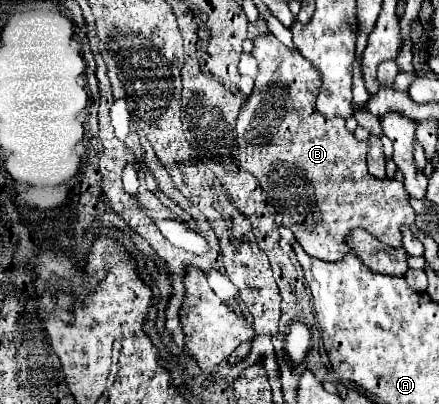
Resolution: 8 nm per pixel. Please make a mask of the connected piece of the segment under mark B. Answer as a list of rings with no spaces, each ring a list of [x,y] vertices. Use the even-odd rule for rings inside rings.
[[[272,34],[254,38],[252,56],[258,60],[258,76],[254,90],[240,108],[236,122],[240,166],[260,182],[268,204],[276,208],[276,212],[282,216],[282,226],[294,232],[304,252],[324,262],[338,262],[350,252],[350,248],[344,244],[344,238],[352,228],[366,228],[372,236],[378,236],[380,242],[394,248],[402,246],[402,224],[414,228],[414,234],[418,234],[418,228],[414,226],[414,208],[408,202],[410,196],[404,184],[398,180],[376,180],[370,176],[366,168],[368,142],[358,142],[354,134],[346,130],[342,118],[328,120],[316,110],[320,76],[312,64],[308,64],[308,60],[304,60],[296,50],[284,46]]]

